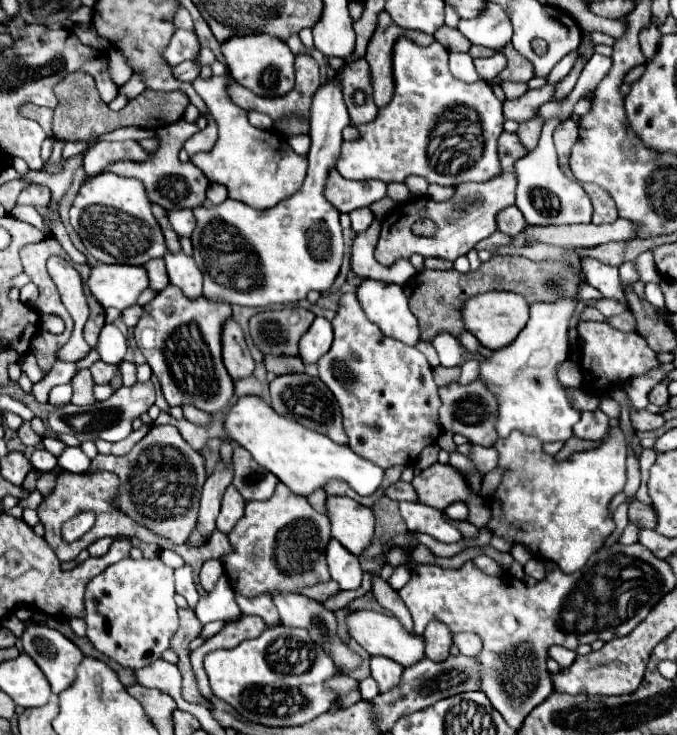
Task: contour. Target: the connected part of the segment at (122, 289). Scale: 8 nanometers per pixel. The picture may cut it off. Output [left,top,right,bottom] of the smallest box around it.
[87,264,149,310]

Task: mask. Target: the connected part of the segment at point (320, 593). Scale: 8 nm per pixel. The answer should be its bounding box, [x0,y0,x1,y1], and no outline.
[301,580,341,602]

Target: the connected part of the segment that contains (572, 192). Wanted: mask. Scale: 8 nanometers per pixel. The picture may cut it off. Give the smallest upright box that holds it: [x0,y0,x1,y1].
[513,120,593,226]

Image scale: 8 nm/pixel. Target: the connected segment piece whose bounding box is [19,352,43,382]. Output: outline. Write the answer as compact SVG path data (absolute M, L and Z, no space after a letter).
M27 352L27 354L19 360L19 364L21 364L21 370L31 378L31 382L39 382L39 380L43 378L43 372L37 368L35 356L33 356L31 352Z

